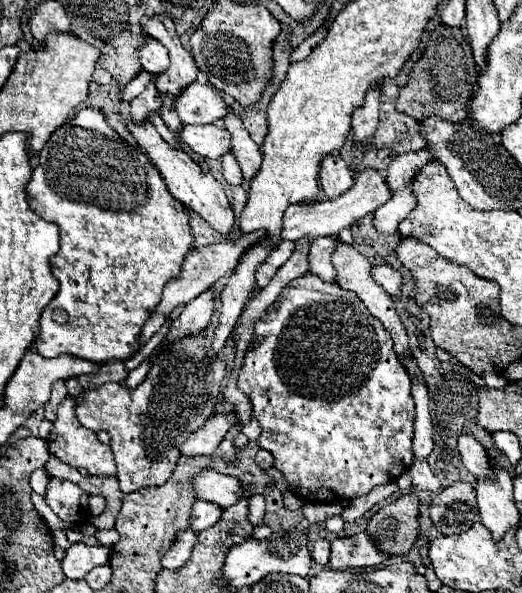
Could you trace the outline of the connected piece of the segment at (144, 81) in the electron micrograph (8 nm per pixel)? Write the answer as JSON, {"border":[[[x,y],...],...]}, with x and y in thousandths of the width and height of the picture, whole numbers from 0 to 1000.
{"border":[[[274,120],[274,123],[266,123],[239,150],[232,150],[232,157],[228,157],[228,164],[232,167],[239,167],[239,170],[251,170],[255,164],[262,164],[262,160],[270,160],[274,157],[274,150],[285,143],[293,137],[293,126],[289,123],[282,123],[282,120]]]}

